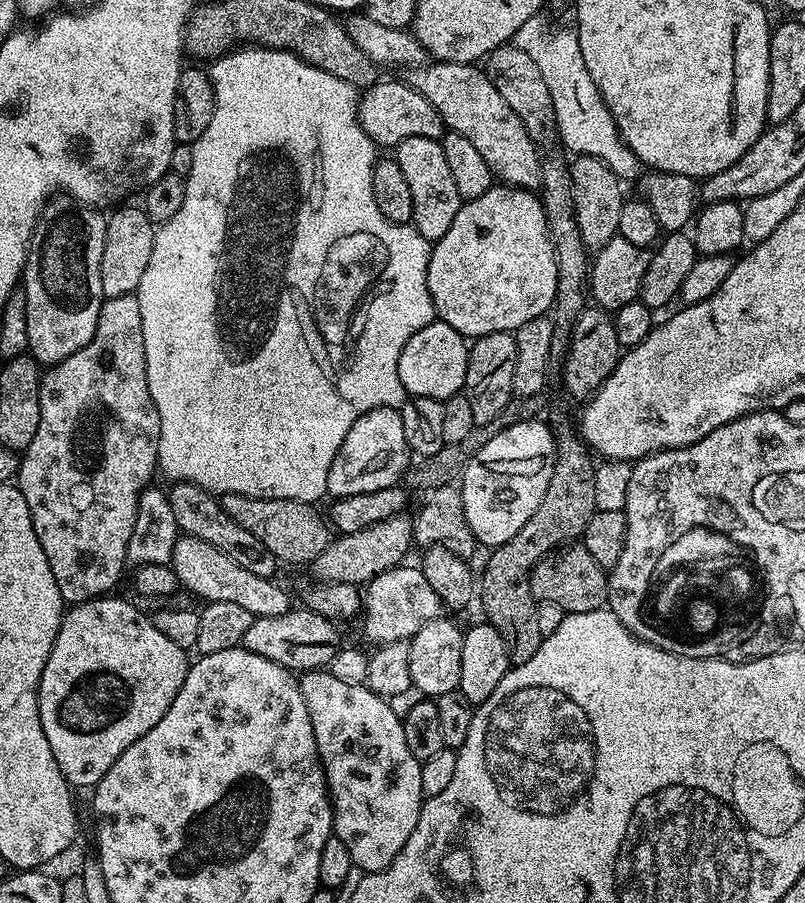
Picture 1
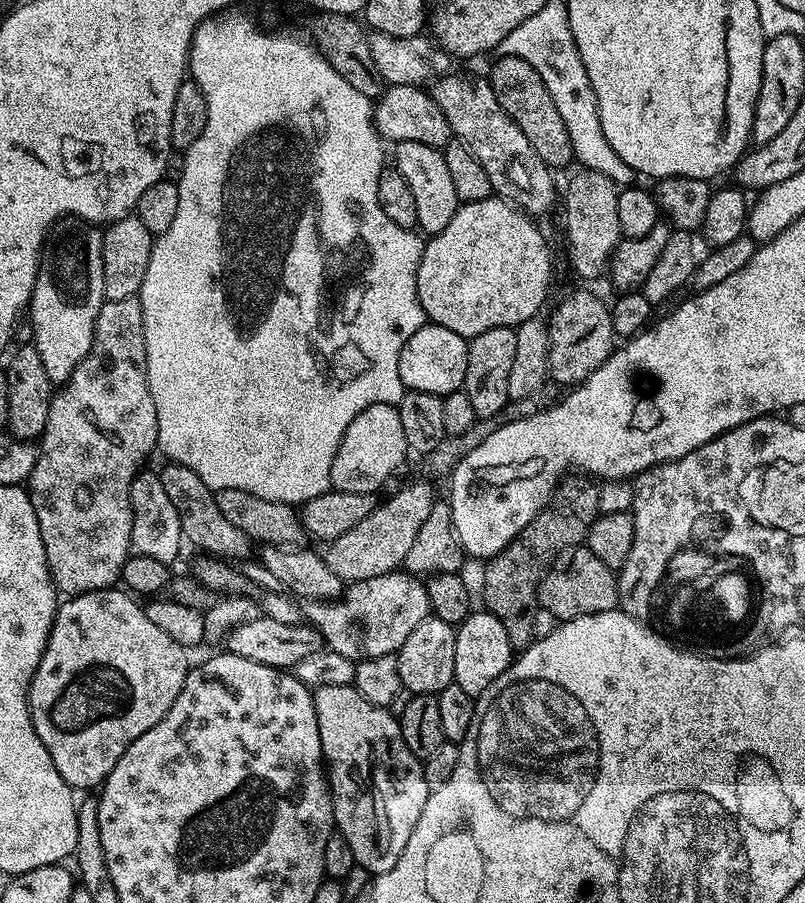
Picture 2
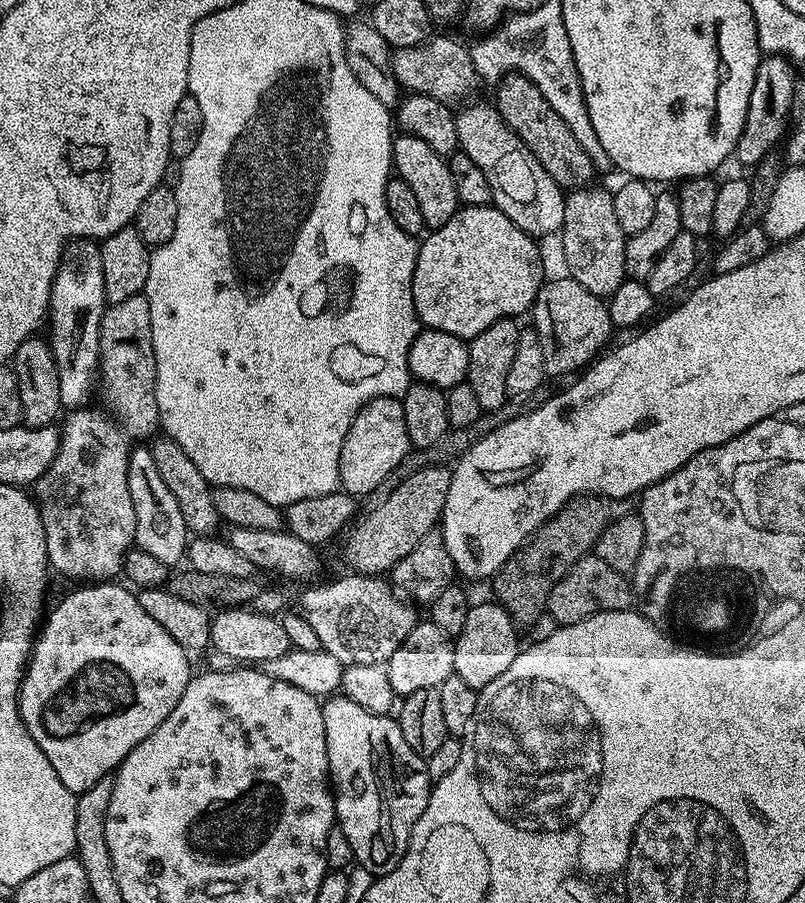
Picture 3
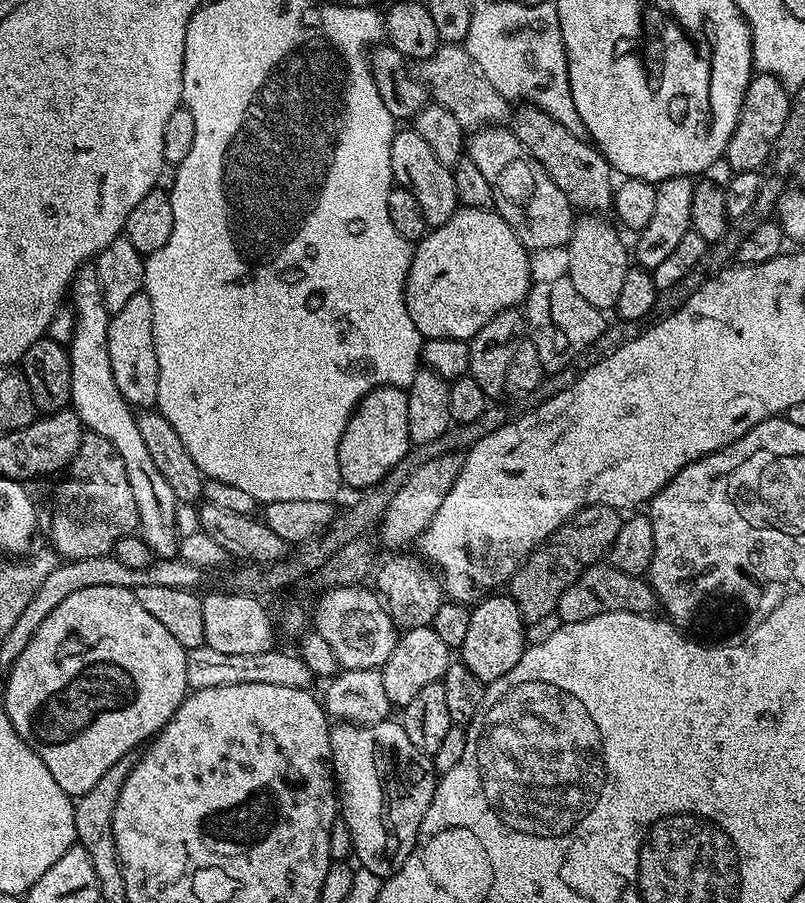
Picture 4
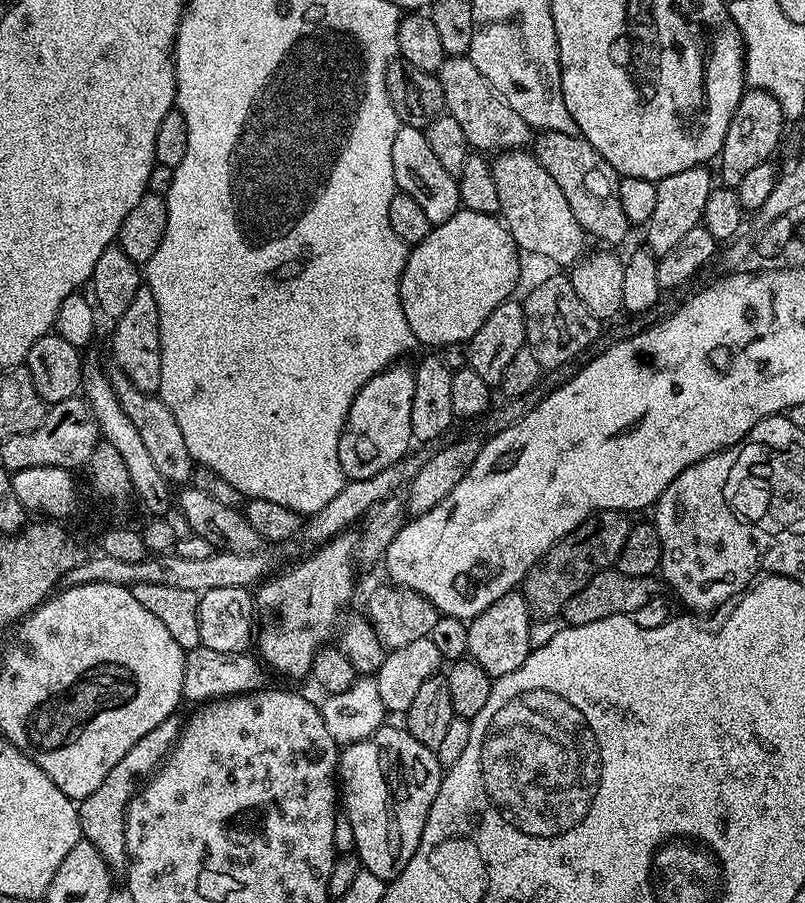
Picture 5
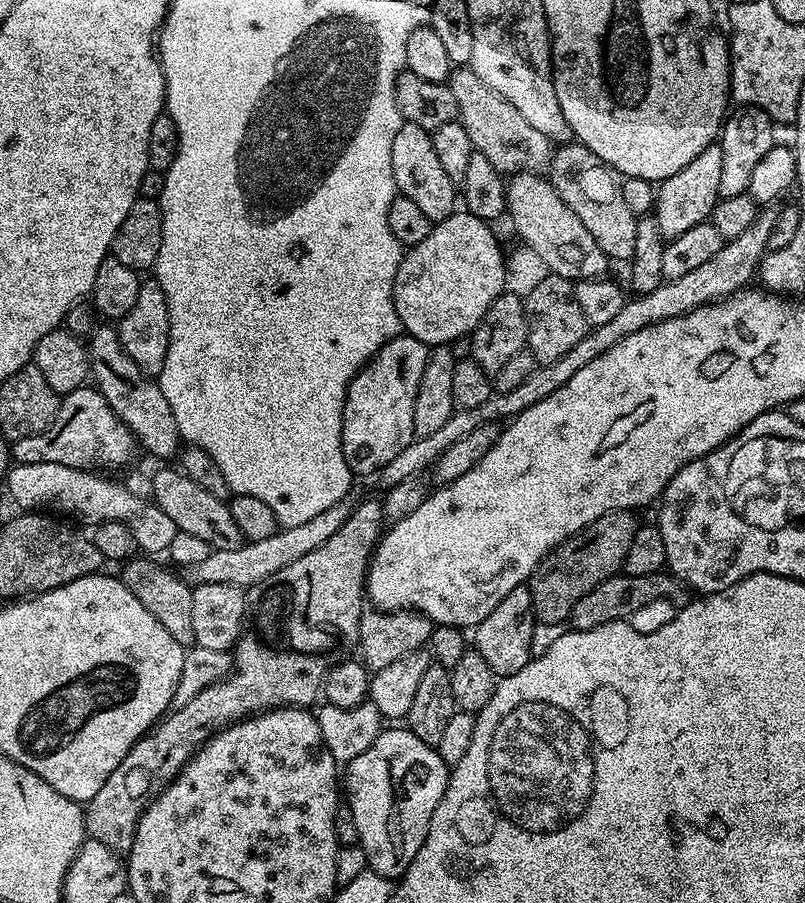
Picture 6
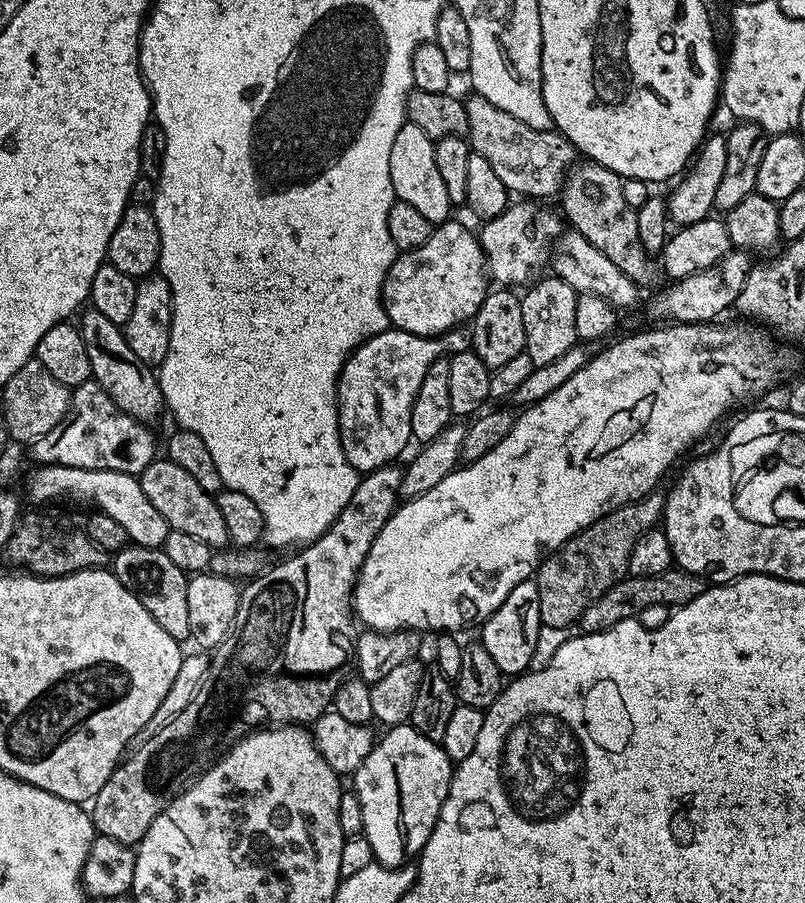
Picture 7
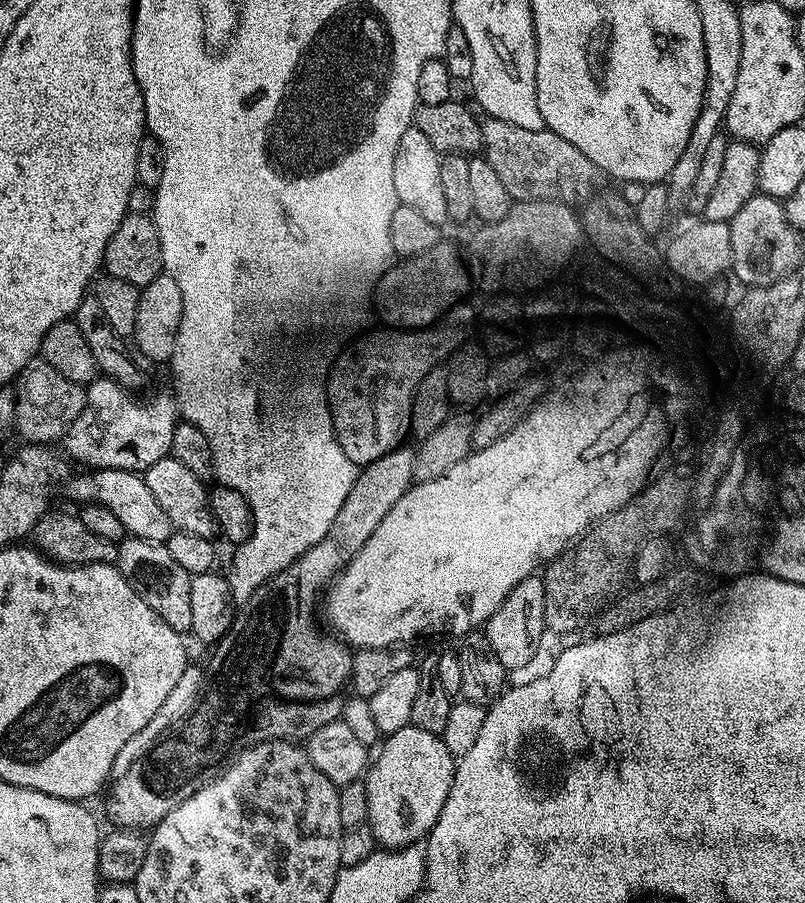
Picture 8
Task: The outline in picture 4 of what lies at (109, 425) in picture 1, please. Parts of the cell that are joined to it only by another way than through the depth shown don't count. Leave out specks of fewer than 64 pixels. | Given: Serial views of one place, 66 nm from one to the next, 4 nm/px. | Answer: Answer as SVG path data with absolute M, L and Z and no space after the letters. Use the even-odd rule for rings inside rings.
M141 290L122 306L122 310L115 313L108 321L108 349L110 350L110 366L114 370L114 382L129 404L140 410L153 407L158 398L158 358L154 350L154 310L150 306L150 298ZM85 435L64 478L52 500L50 544L57 556L65 561L107 556L118 541L139 529L138 506L134 506L134 494L126 478L126 466L122 466L118 450L114 450L106 438Z

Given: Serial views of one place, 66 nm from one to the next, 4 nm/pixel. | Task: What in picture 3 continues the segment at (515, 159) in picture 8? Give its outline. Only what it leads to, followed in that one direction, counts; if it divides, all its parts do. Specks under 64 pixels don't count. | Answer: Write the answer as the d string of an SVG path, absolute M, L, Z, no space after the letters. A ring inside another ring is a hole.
M429 35L418 46L395 49L390 56L392 73L401 89L418 96L429 96L443 104L455 105L455 100L467 101L478 85L472 53L452 36Z

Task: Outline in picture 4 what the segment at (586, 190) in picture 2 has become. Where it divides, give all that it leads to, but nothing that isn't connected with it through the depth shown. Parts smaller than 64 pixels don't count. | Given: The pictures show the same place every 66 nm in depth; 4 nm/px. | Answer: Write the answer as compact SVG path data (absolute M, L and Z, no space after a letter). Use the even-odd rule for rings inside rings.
M581 215L573 223L572 236L566 245L568 280L574 282L574 290L578 290L578 294L582 294L582 298L586 298L590 306L601 310L615 309L618 293L622 291L622 281L626 279L630 267L629 245L628 248L624 245L623 238L619 236L621 233L613 228L599 215Z

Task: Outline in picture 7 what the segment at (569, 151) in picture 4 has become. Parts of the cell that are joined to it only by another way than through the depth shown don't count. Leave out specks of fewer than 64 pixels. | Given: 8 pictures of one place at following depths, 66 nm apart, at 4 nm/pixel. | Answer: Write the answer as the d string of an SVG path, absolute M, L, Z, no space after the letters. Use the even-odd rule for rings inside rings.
M591 162L573 164L564 177L562 216L567 223L568 220L572 223L569 225L575 232L582 234L582 238L590 242L590 246L598 246L598 250L602 250L602 254L606 254L606 258L610 258L610 262L614 262L614 266L618 266L618 270L626 274L626 278L633 280L637 288L656 290L661 287L662 268L654 259L653 253L642 246L642 238L638 238L636 209L622 195L623 185L624 180L606 166Z

